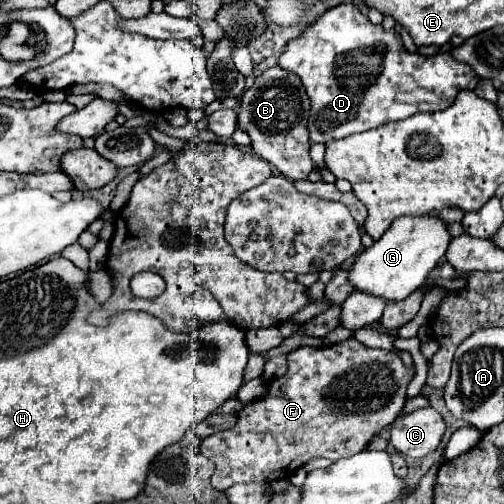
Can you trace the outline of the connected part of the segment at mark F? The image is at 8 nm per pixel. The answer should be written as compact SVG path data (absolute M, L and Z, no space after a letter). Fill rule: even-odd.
M354 338L324 348L302 346L290 352L288 372L282 378L268 382L266 396L260 402L246 404L230 430L204 438L202 454L216 464L212 486L216 490L228 490L228 486L238 482L272 482L292 476L294 470L302 468L310 458L328 458L336 462L362 452L380 430L398 418L412 378L414 366L404 366L394 352L368 348Z

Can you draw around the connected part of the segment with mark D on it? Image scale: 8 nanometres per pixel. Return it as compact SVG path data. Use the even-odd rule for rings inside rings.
M340 2L338 6L318 16L310 26L306 26L298 38L286 44L278 64L302 78L302 84L306 86L306 92L312 100L308 122L310 140L324 144L328 140L346 138L348 134L364 132L418 112L446 110L452 106L460 90L474 90L478 84L478 76L474 74L474 70L456 62L448 52L440 52L434 56L408 52L394 28L384 30L382 24L372 24L368 16L362 14L360 8L352 2Z

